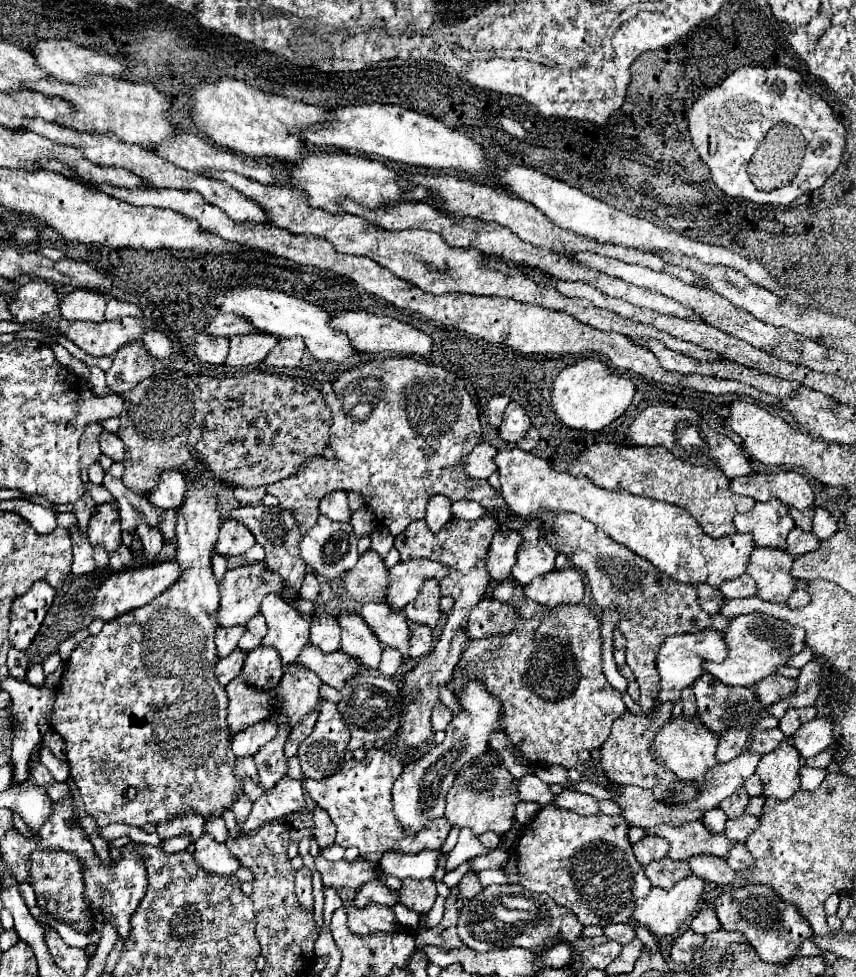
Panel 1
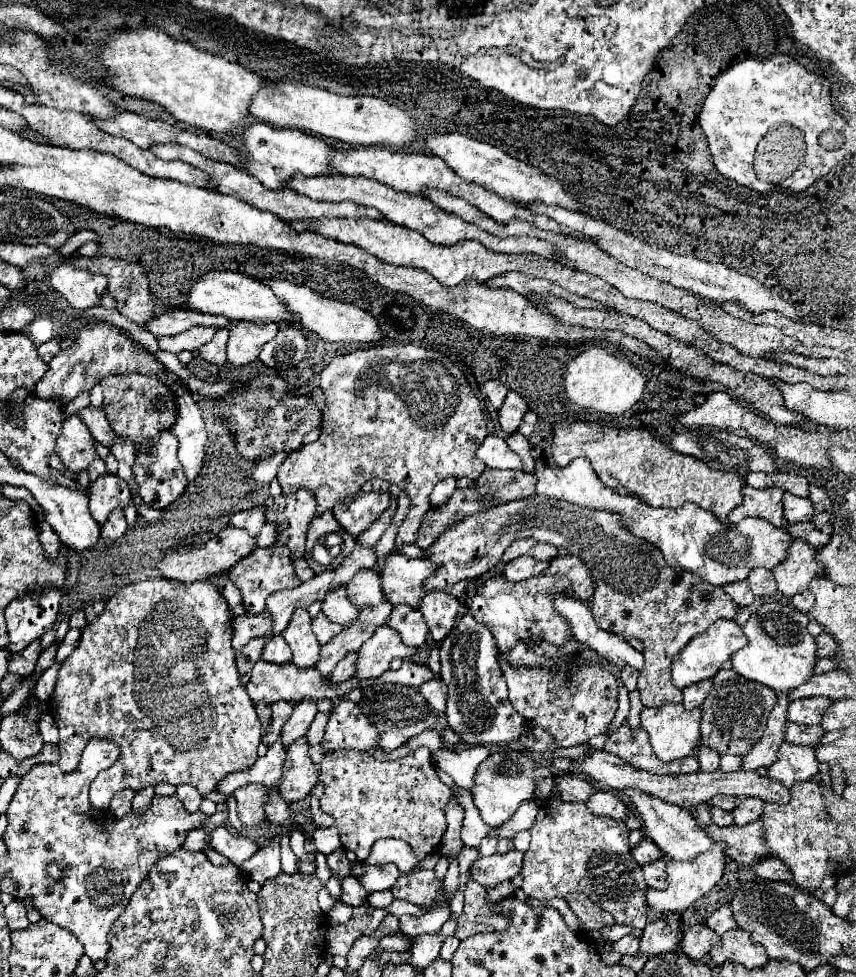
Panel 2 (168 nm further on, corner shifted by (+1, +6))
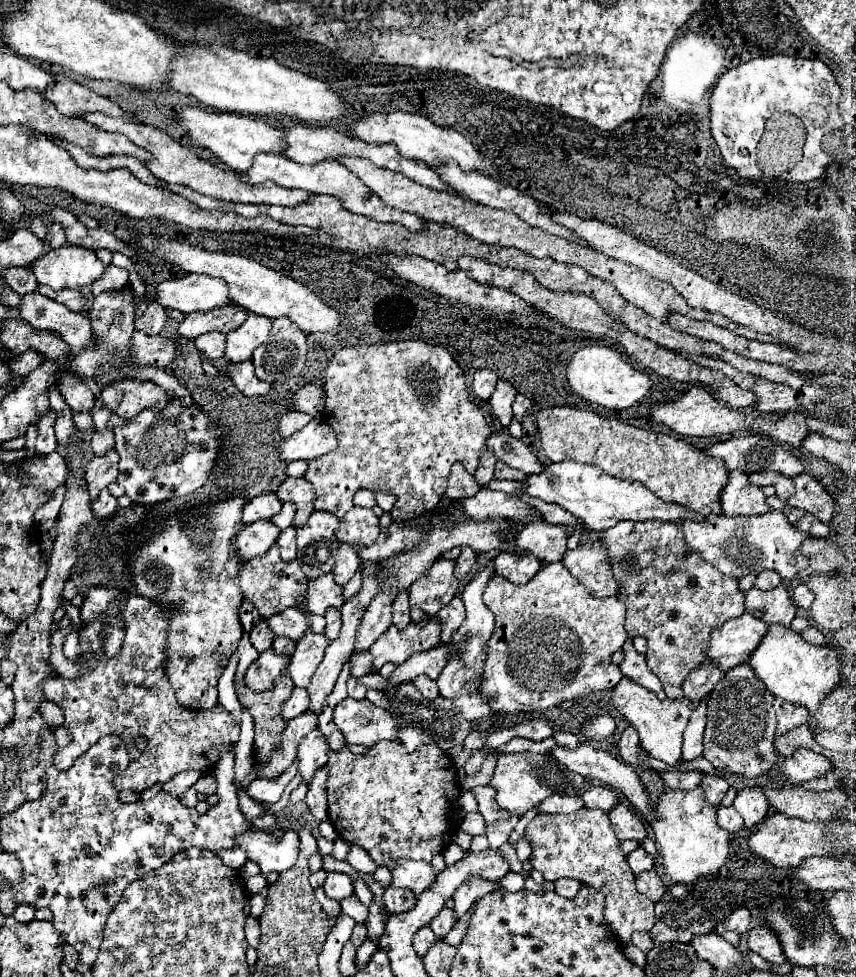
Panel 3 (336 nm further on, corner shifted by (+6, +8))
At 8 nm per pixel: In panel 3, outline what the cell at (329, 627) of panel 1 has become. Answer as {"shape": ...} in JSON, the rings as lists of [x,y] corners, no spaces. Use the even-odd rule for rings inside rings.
{"shape":[[[330,608],[330,612],[326,612],[324,618],[326,618],[326,638],[328,640],[336,640],[338,638],[338,632],[342,628],[340,610],[338,608]]]}

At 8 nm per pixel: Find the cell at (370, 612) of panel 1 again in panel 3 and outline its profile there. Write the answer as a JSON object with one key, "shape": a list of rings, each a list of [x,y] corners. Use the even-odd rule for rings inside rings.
{"shape":[[[338,544],[338,556],[336,556],[336,564],[334,564],[334,580],[340,582],[340,584],[346,584],[354,572],[358,570],[360,566],[360,560],[358,560],[358,554],[348,546],[348,544]]]}

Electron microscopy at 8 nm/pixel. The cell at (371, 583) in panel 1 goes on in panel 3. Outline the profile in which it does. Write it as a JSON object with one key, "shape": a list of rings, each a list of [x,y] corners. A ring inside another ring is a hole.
{"shape":[[[436,560],[428,574],[410,586],[410,604],[422,608],[428,616],[436,616],[460,592],[462,582],[454,576],[454,566],[456,560]]]}

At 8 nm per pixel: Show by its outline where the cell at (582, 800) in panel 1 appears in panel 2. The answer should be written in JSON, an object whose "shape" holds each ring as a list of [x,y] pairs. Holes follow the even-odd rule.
{"shape":[[[593,790],[591,798],[587,798],[587,802],[583,804],[595,814],[603,814],[603,816],[619,818],[619,820],[627,816],[627,806],[609,790]]]}

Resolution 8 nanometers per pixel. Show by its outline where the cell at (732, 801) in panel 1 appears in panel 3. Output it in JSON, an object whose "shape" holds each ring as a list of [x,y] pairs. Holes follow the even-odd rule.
{"shape":[[[702,774],[700,786],[704,788],[706,800],[708,800],[712,806],[720,806],[720,800],[724,798],[726,790],[730,788],[728,782],[726,782],[722,776],[710,776],[710,774]]]}

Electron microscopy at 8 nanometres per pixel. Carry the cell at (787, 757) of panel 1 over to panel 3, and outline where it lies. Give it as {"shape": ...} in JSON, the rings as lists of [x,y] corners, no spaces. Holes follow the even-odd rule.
{"shape":[[[806,748],[796,750],[792,758],[784,760],[782,764],[782,774],[786,776],[788,782],[806,782],[812,778],[826,776],[832,770],[834,770],[834,764],[826,756],[814,754],[812,750],[806,750]]]}

